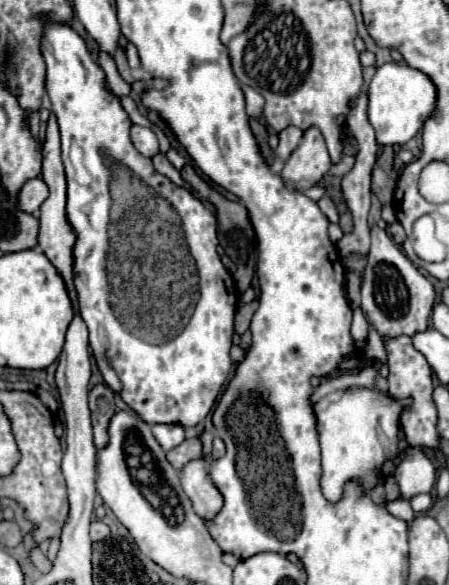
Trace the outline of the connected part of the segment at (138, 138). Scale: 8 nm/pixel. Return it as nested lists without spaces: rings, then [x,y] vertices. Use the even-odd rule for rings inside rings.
[[[133,125],[131,127],[131,141],[135,145],[135,149],[145,155],[145,157],[155,157],[157,151],[159,151],[159,143],[157,143],[157,135],[147,129],[147,127],[139,127],[139,125]]]

